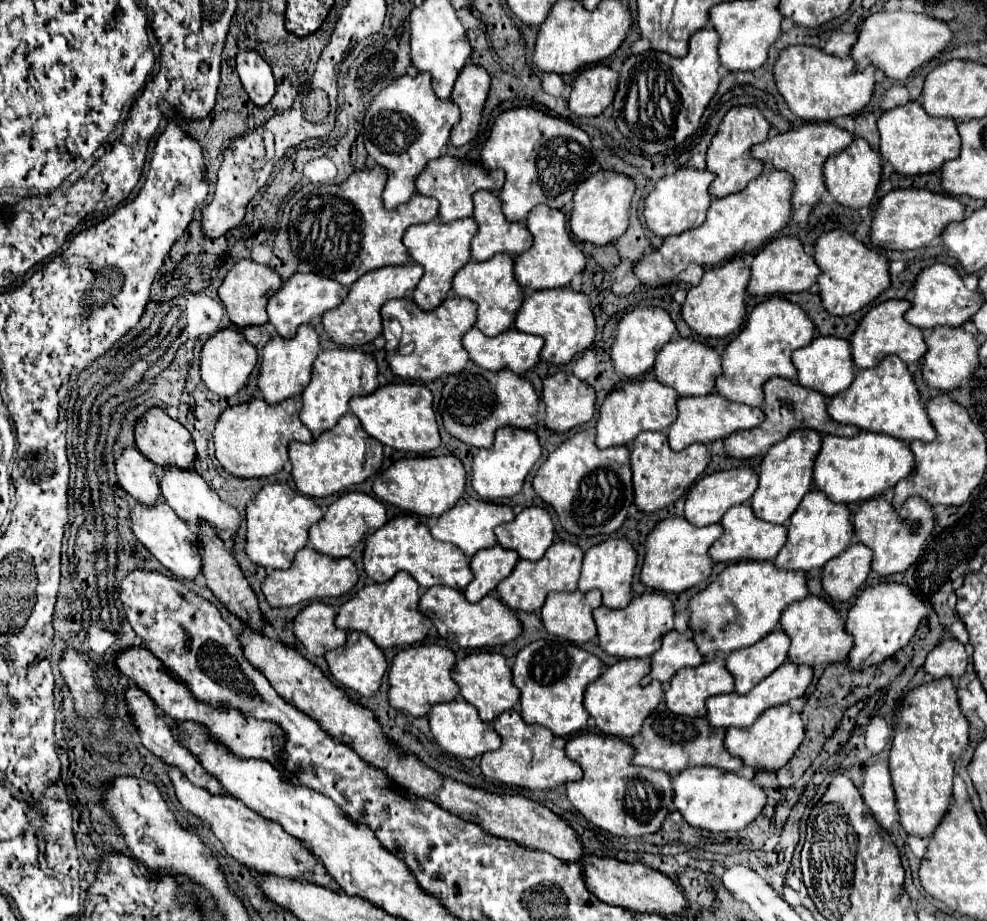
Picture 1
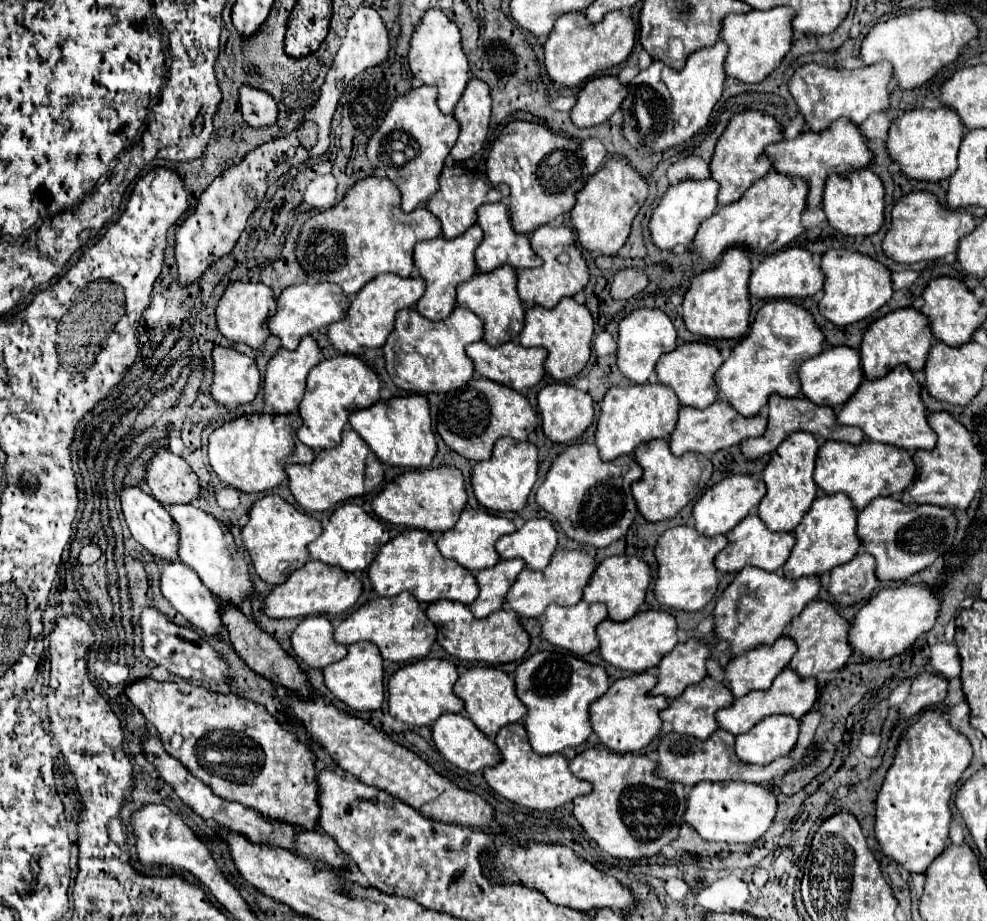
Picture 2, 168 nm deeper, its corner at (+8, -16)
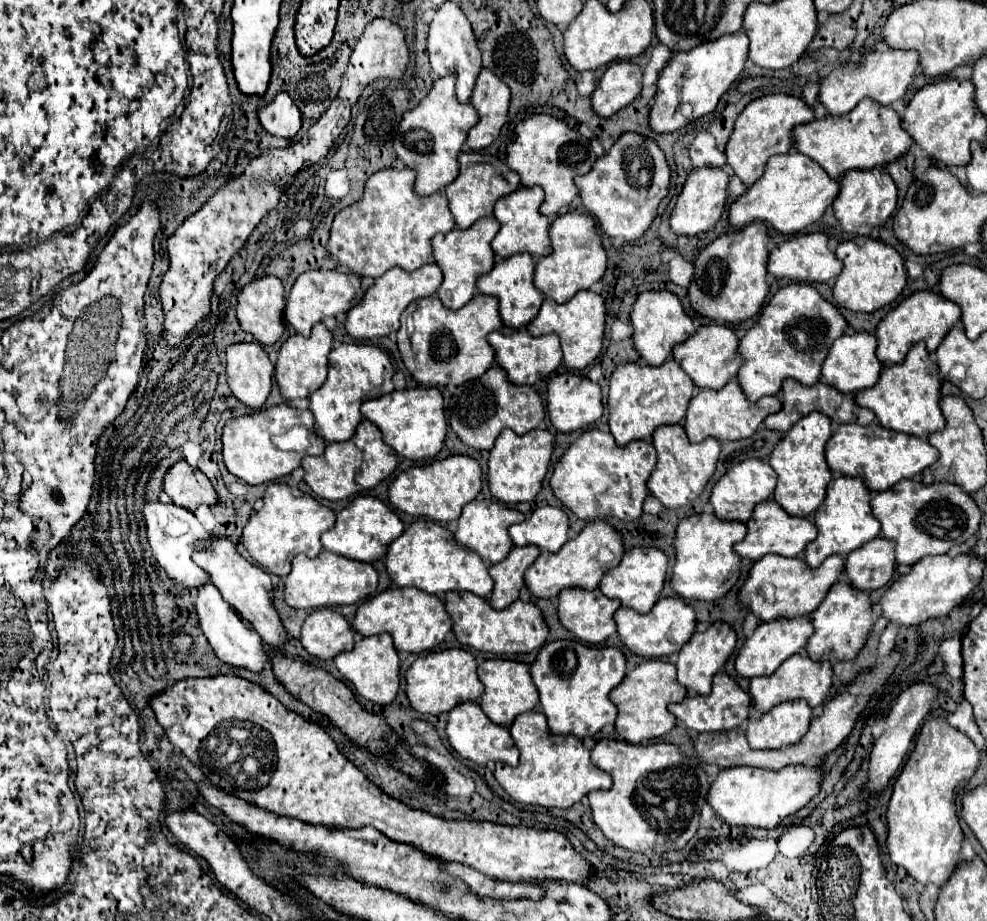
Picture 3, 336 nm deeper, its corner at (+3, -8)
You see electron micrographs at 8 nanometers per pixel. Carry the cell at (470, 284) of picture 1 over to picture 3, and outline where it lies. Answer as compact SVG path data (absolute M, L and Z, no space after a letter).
M519 254L519 256L497 260L495 268L489 274L483 274L479 278L477 290L483 292L483 294L499 298L499 312L501 312L501 318L503 318L505 326L521 328L521 326L527 326L537 316L537 312L543 304L543 294L535 288L533 272L535 272L533 256Z

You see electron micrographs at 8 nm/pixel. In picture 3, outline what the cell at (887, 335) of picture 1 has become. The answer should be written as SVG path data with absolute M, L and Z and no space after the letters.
M931 290L915 292L879 322L875 330L879 340L877 356L883 364L899 364L907 356L907 352L921 340L925 340L929 352L935 352L943 342L943 338L947 336L947 332L955 326L955 322L959 322L959 318L961 318L961 308L951 300L947 300L945 296L935 294Z

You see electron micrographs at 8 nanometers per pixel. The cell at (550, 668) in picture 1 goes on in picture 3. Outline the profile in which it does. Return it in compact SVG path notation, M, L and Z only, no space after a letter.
M553 640L541 648L535 664L531 666L531 676L539 690L541 710L547 716L551 732L565 732L577 738L595 736L605 724L615 722L617 718L617 706L609 700L609 692L625 678L625 654L621 648L595 648L577 640Z

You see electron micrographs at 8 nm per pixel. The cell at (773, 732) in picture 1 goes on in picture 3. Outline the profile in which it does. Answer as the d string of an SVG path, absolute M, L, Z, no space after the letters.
M805 700L783 702L773 706L759 720L749 722L747 740L755 750L777 750L795 744L807 732L813 708Z

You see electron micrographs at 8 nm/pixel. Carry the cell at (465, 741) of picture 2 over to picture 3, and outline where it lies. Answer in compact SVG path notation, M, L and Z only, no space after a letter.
M463 702L459 706L455 706L451 712L449 712L449 724L447 724L447 736L449 736L449 742L451 746L455 748L455 752L463 758L469 758L477 764L487 764L487 762L507 762L511 766L517 764L519 760L519 750L509 734L509 728L503 728L503 726L497 726L495 722L487 720L485 712L481 710L481 706L477 702Z

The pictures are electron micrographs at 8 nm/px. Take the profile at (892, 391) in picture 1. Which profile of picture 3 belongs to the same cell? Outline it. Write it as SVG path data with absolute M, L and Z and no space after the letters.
M915 344L911 352L905 356L905 362L885 366L881 378L875 386L861 390L855 400L859 406L869 408L875 412L881 426L891 428L895 432L915 434L919 438L927 438L933 432L945 428L945 420L939 408L941 396L941 374L937 364L933 364L931 354L927 352L925 344Z

